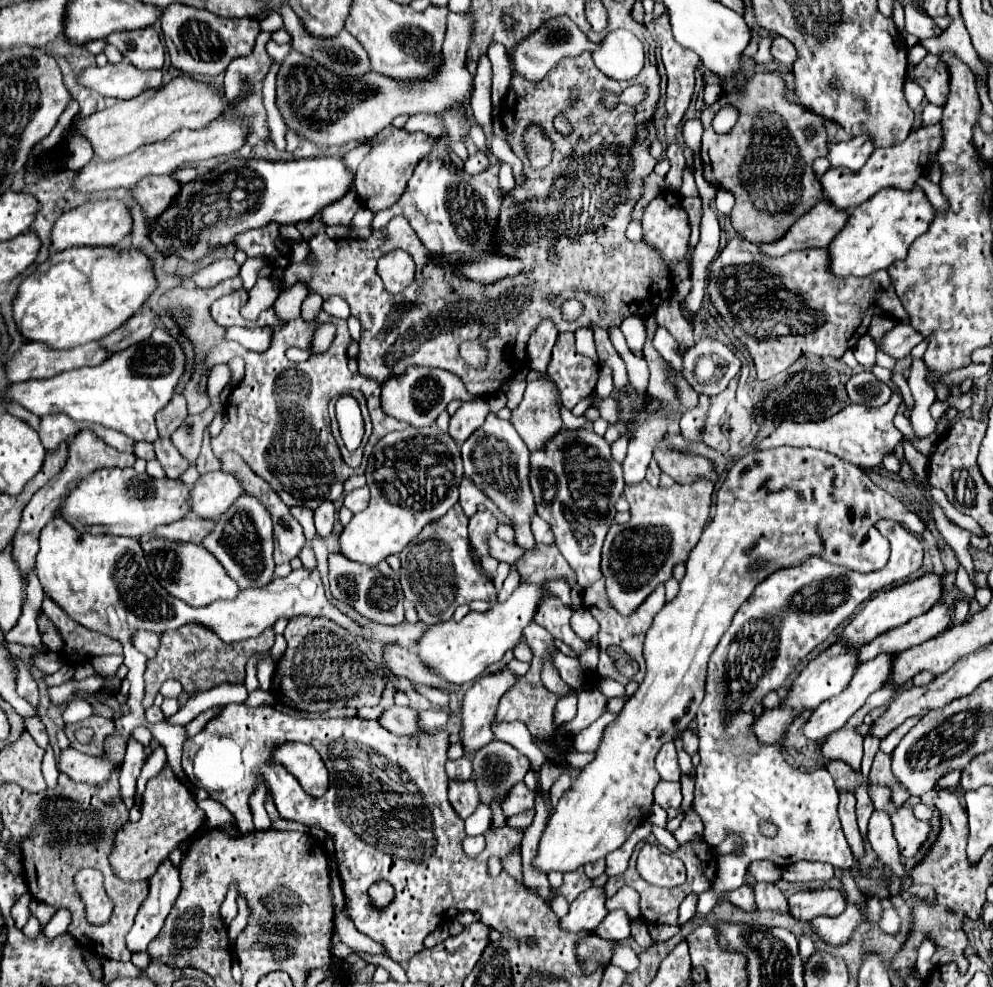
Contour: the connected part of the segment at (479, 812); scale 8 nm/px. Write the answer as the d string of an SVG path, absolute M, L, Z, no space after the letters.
M479 802L476 811L465 820L465 831L468 836L484 834L492 822L492 812L489 806Z

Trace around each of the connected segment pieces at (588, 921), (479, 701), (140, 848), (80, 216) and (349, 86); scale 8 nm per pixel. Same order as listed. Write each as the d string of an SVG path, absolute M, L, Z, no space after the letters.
M590 887L570 903L570 911L558 919L558 927L570 933L578 931L592 933L598 927L598 923L608 915L604 903L606 903L604 889Z
M504 669L502 673L484 673L480 675L464 693L462 697L462 711L460 711L460 719L462 719L462 747L464 747L464 757L470 757L474 751L478 751L480 747L484 747L486 743L490 743L494 739L492 731L490 731L490 719L494 719L496 707L498 707L498 699L510 689L510 683L514 683L516 675L508 669Z
M166 765L164 771L146 783L146 791L142 795L142 817L138 823L124 825L116 831L110 863L114 875L122 881L148 881L168 859L168 855L192 835L206 821L204 811L196 805L194 795L190 789L172 775L170 767Z
M116 199L86 201L84 205L72 211L66 211L64 215L58 217L50 233L50 253L58 253L68 247L82 247L82 245L90 245L90 247L100 247L100 245L112 247L114 245L116 247L120 245L122 239L130 235L130 229L132 229L132 217L124 203Z
M448 15L446 39L442 45L442 63L434 77L420 81L396 81L376 71L368 71L366 77L344 79L316 63L314 59L290 51L278 71L276 79L276 103L288 129L306 137L320 147L342 147L352 141L362 143L388 127L394 117L408 113L446 113L452 109L468 107L474 89L474 77L464 67L464 55L468 51L472 35L472 21L468 15Z

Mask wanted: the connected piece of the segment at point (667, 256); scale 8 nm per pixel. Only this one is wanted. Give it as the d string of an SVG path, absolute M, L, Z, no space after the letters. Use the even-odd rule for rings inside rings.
M660 191L646 207L644 207L644 217L642 217L642 241L656 249L662 255L662 261L666 263L668 271L674 271L674 267L684 259L688 251L688 239L690 239L690 223L688 223L688 213L682 207L682 199L674 191ZM660 233L664 233L664 239L660 243Z

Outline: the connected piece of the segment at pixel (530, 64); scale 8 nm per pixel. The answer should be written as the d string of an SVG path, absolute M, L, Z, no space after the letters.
M562 15L558 19L548 19L542 23L540 29L536 29L532 35L528 35L526 39L522 39L520 43L514 45L512 49L512 61L510 67L520 73L522 77L526 77L530 83L538 83L542 81L554 67L558 67L558 63L566 57L578 57L584 51L590 51L594 47L594 43L578 29L578 25Z

